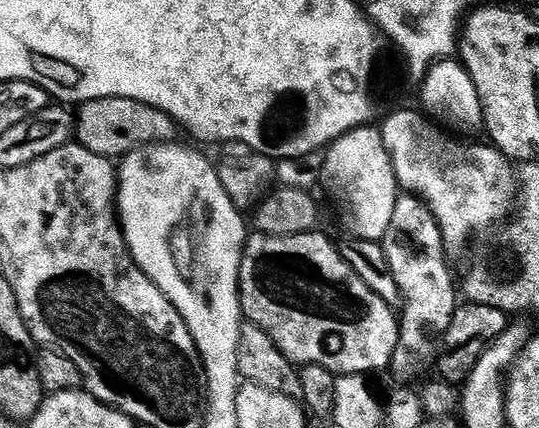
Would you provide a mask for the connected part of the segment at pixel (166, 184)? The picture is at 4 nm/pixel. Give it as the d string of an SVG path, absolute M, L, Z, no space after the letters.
M162 139L157 143L139 145L138 148L130 150L129 153L121 158L120 166L117 170L116 217L120 222L121 231L126 237L126 245L130 248L130 253L134 257L134 262L145 271L148 279L152 279L152 283L156 283L156 287L160 287L160 291L164 291L164 295L174 304L176 311L180 311L180 315L184 319L184 323L196 343L198 353L202 356L202 365L205 369L205 407L212 407L213 405L236 405L240 388L238 348L240 347L240 335L242 334L242 326L244 324L242 300L238 297L238 272L240 271L240 263L242 262L242 248L246 246L248 228L246 229L245 223L242 222L243 214L232 203L228 191L224 191L224 187L218 178L218 170L215 162L213 160L210 162L204 154L197 153L196 150L189 149L186 145L173 145L174 143L173 140Z

